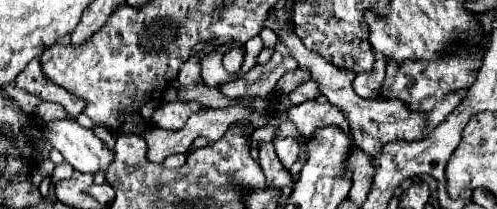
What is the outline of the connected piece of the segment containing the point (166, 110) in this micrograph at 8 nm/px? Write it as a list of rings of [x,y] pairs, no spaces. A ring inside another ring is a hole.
[[[191,101],[191,103],[163,103],[152,115],[154,127],[176,131],[180,129],[180,123],[186,123],[191,113],[197,113],[203,109],[203,105]]]

